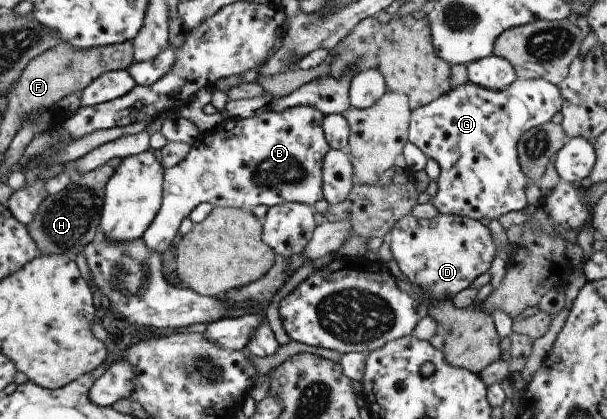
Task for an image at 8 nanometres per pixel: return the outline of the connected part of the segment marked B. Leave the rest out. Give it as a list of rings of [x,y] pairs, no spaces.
[[[310,105],[293,106],[280,112],[275,110],[271,112],[265,112],[258,114],[257,116],[251,116],[250,118],[227,118],[224,120],[217,129],[212,132],[205,132],[199,135],[197,143],[192,145],[189,153],[185,156],[183,161],[180,161],[177,165],[170,168],[164,168],[164,176],[162,183],[162,204],[160,205],[159,211],[155,216],[155,219],[151,222],[151,225],[145,230],[142,235],[142,240],[152,249],[155,250],[159,255],[173,243],[175,235],[179,231],[180,223],[185,218],[189,218],[189,214],[197,205],[203,202],[211,203],[214,206],[225,206],[226,208],[239,208],[247,211],[252,211],[255,206],[266,205],[268,208],[283,202],[299,202],[310,206],[324,198],[323,193],[323,182],[322,182],[322,165],[325,154],[332,148],[329,142],[325,139],[324,129],[322,126],[325,115],[321,113],[320,109],[314,108]]]

